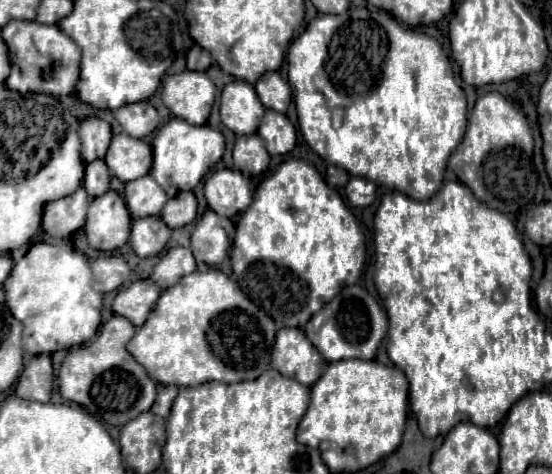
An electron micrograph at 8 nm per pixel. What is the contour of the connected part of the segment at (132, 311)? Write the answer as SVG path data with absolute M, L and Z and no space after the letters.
M138 280L130 288L118 292L112 308L118 316L128 318L136 328L140 328L146 322L158 296L160 290L158 286L154 286L152 280Z

